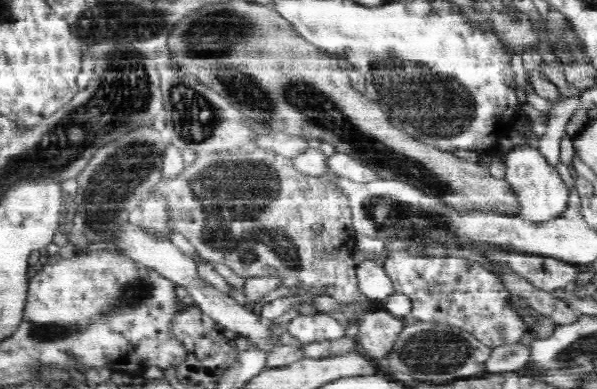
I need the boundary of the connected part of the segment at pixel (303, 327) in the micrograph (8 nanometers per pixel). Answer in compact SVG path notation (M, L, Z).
M328 313L302 314L294 317L286 326L288 333L296 337L302 345L344 337L344 327L340 327L336 319L328 317Z

